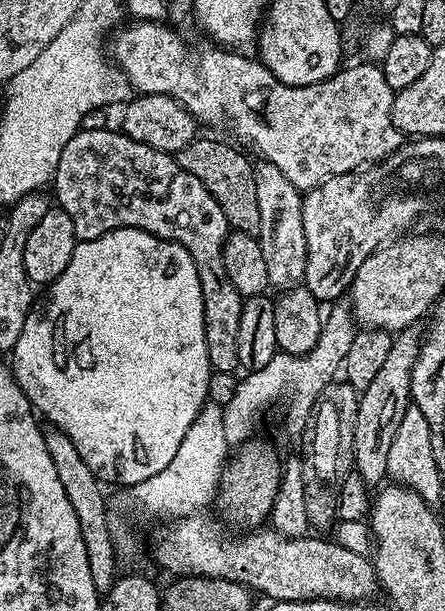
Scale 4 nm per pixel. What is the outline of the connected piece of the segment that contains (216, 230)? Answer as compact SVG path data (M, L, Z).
M102 128L79 129L72 139L68 139L64 151L60 151L60 163L52 182L57 208L64 210L68 219L72 219L72 231L76 231L78 242L100 239L100 235L113 229L139 229L165 241L180 243L184 251L192 255L196 275L200 275L200 291L204 295L204 339L208 339L211 370L215 373L234 373L239 368L236 338L240 332L240 311L244 299L240 291L236 291L232 279L228 279L228 270L224 267L224 243L231 228L220 203L216 203L216 199L208 195L208 187L204 187L196 175L188 175L188 171L184 171L184 167L180 167L171 154L127 137L117 128Z

